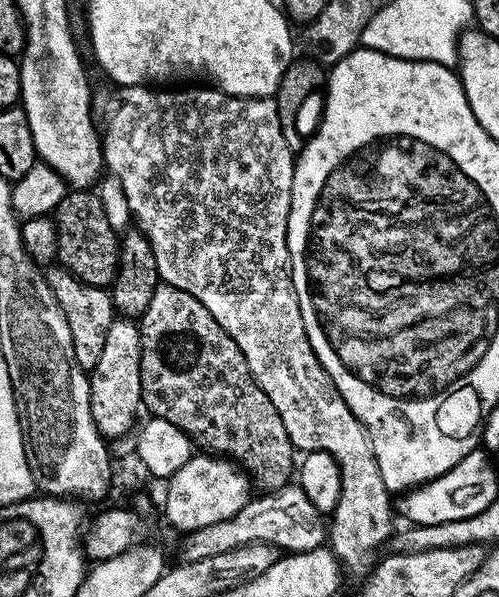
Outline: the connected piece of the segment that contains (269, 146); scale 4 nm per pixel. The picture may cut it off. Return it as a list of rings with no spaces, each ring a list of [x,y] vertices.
[[[138,86],[135,88],[121,88],[121,101],[117,109],[109,116],[109,126],[103,130],[103,164],[117,179],[127,196],[127,204],[132,212],[132,219],[136,227],[151,242],[151,250],[155,250],[155,262],[164,283],[175,286],[187,294],[191,294],[223,326],[225,333],[239,346],[243,358],[247,358],[247,366],[255,378],[257,385],[271,398],[275,410],[279,410],[279,418],[283,418],[283,426],[287,426],[287,434],[291,438],[294,449],[302,453],[330,452],[337,459],[341,471],[341,490],[339,502],[331,514],[331,525],[328,527],[327,544],[333,549],[333,555],[341,561],[346,569],[349,568],[355,575],[365,578],[372,573],[378,559],[378,553],[373,551],[384,545],[389,537],[394,535],[393,516],[395,504],[391,493],[379,474],[379,462],[375,458],[375,450],[371,446],[371,438],[367,430],[357,421],[355,414],[343,402],[339,390],[331,382],[327,370],[319,362],[315,350],[311,350],[311,342],[307,338],[307,330],[303,326],[303,314],[299,310],[299,298],[295,294],[293,272],[289,268],[289,243],[287,242],[287,222],[289,221],[289,207],[291,206],[291,186],[293,185],[293,166],[295,153],[289,148],[283,129],[280,126],[279,110],[276,99],[267,96],[232,96],[222,92],[216,86],[197,88],[201,86],[181,86],[178,92],[160,92],[157,86]]]

